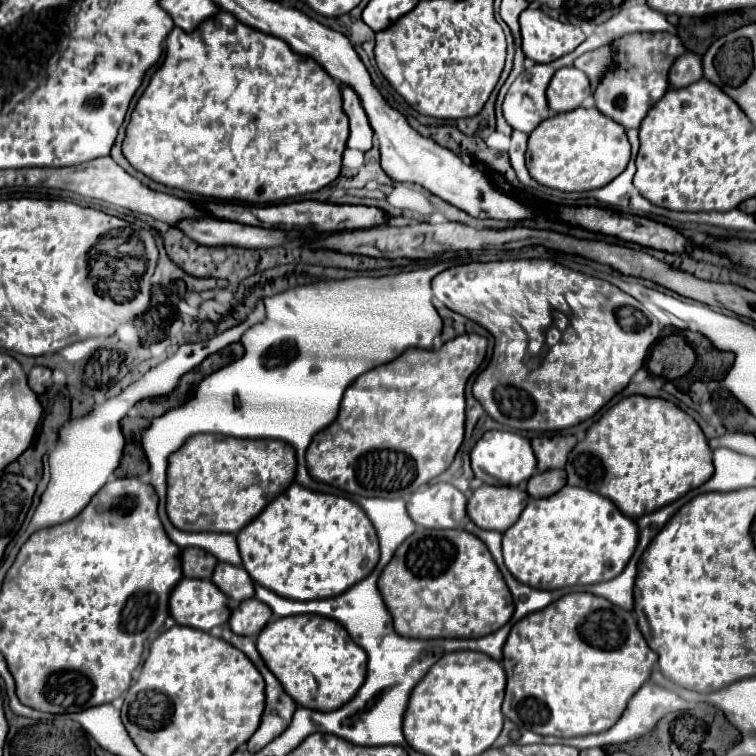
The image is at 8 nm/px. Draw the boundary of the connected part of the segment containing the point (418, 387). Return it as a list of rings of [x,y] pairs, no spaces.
[[[477,333],[459,335],[441,349],[407,349],[397,359],[357,377],[345,393],[337,419],[319,431],[307,447],[307,471],[313,479],[365,497],[401,497],[441,475],[453,461],[465,431],[465,383],[481,365],[487,339]]]

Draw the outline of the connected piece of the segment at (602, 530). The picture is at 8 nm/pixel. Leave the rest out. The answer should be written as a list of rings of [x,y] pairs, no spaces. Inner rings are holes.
[[[565,485],[561,491],[543,499],[529,499],[519,521],[503,533],[505,567],[517,581],[537,589],[559,589],[571,585],[591,585],[609,581],[625,569],[635,547],[637,547],[637,523],[625,517],[621,511],[617,511],[617,507],[609,499],[589,489],[573,485]]]

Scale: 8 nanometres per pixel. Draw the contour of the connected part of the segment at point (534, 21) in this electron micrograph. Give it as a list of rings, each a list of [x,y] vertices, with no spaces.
[[[525,9],[519,17],[523,53],[535,63],[551,63],[571,53],[583,39],[583,31],[571,23],[561,23],[539,9]]]

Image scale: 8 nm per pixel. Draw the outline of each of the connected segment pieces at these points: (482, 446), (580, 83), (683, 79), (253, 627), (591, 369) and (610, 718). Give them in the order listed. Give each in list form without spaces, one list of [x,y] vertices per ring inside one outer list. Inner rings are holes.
[[[487,431],[471,451],[471,469],[487,485],[519,485],[535,473],[535,455],[527,437],[509,431]]]
[[[563,67],[553,75],[547,87],[547,101],[555,113],[565,113],[577,109],[589,93],[591,85],[583,71],[575,67]]]
[[[685,53],[675,59],[675,63],[669,71],[669,85],[673,89],[681,89],[681,87],[687,87],[687,85],[699,81],[701,77],[703,77],[701,57],[695,53]]]
[[[251,597],[251,599],[245,599],[233,607],[229,627],[237,635],[255,637],[269,623],[271,617],[273,617],[273,611],[259,599]]]
[[[549,259],[457,265],[433,279],[433,293],[451,311],[479,323],[495,337],[493,357],[473,383],[473,397],[491,419],[511,429],[557,431],[593,417],[643,367],[649,347],[661,331],[659,321],[647,317],[635,297],[603,279],[571,271]],[[539,353],[545,353],[541,361]]]
[[[567,593],[511,627],[501,661],[507,673],[503,715],[539,735],[577,737],[605,731],[621,717],[631,695],[649,679],[655,661],[657,653],[649,649],[629,611],[591,593]]]

